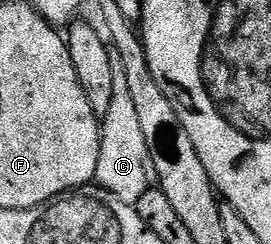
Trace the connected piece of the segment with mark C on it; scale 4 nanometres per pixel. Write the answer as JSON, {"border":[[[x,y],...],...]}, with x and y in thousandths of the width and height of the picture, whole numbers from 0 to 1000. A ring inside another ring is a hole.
{"border":[[[406,221],[406,283],[421,295],[421,357],[410,365],[406,447],[391,447],[369,512],[369,623],[351,746],[421,791],[435,824],[498,840],[509,807],[524,807],[524,791],[539,791],[554,762],[539,566],[524,549],[491,402],[480,398],[461,270],[435,221]]]}

